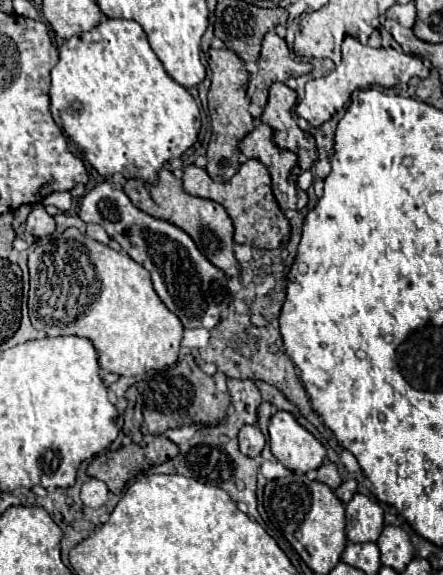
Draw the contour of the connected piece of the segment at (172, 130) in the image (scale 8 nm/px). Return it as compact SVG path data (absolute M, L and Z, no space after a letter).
M103 19L91 31L85 31L81 35L75 35L75 37L63 41L63 45L59 47L59 63L51 71L51 91L49 91L49 95L51 95L51 113L53 113L55 121L59 121L61 129L65 131L65 135L73 143L77 143L77 147L81 149L83 157L105 177L111 177L113 173L122 173L127 179L137 177L147 181L147 183L155 183L159 169L167 161L181 157L197 141L197 135L199 135L199 129L201 129L201 113L199 113L199 107L197 107L195 99L191 97L191 93L183 85L175 83L167 75L167 71L163 69L161 61L157 59L157 55L149 47L149 41L147 41L147 35L145 35L143 27L137 21L131 21L131 19Z

